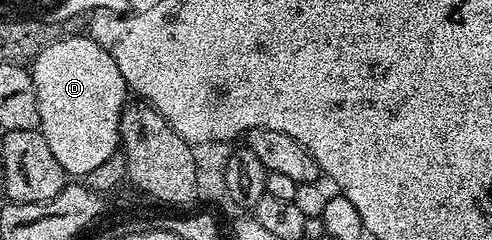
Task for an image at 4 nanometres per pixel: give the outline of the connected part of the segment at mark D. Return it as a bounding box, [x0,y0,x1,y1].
[30,36,129,176]

